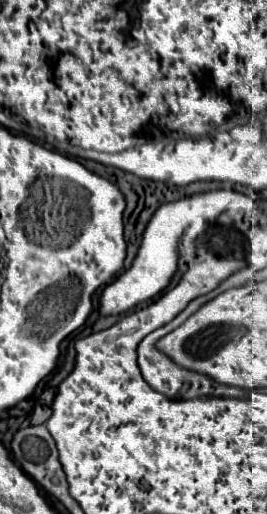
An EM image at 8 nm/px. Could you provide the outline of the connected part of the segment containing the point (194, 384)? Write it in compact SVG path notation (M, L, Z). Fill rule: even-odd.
M203 297L193 299L193 301L187 305L187 309L185 309L183 313L179 313L171 323L167 323L165 327L161 327L161 329L149 333L149 335L141 341L137 353L139 353L139 369L141 369L141 373L143 373L143 379L145 379L155 391L167 395L169 399L195 399L195 397L203 397L203 395L211 395L211 393L213 393L215 397L239 397L239 399L245 399L245 397L249 397L249 389L223 385L223 383L217 383L217 381L209 379L209 377L203 375L203 373L197 373L197 371L185 369L185 367L181 367L181 365L175 365L175 361L171 361L167 355L163 355L163 353L155 347L161 337L165 337L167 333L171 333L171 331L177 329L179 325L183 325L203 303L205 303Z

